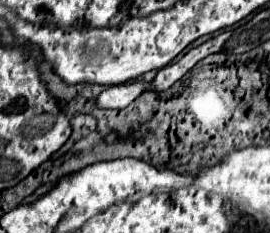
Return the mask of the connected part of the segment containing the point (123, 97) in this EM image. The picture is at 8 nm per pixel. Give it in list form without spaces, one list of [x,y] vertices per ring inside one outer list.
[[[137,79],[137,81],[129,83],[129,85],[127,83],[125,85],[113,85],[113,87],[105,89],[99,95],[97,105],[107,107],[107,109],[123,109],[145,91],[153,91],[153,83],[143,81],[143,79]]]

